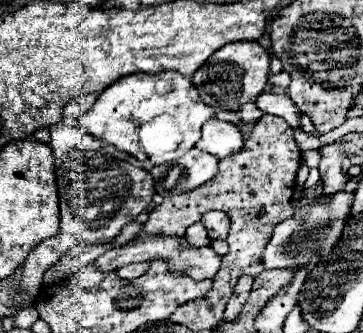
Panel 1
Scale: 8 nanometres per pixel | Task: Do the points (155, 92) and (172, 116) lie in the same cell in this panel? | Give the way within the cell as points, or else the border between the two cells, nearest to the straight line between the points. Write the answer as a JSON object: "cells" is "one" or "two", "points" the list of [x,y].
{"cells":"one","points":[[162,105]]}

